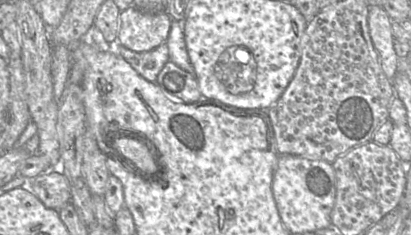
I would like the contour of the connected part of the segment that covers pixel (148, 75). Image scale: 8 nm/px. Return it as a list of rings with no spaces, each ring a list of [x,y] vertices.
[[[119,42],[109,44],[110,51],[122,56],[140,76],[150,82],[157,81],[159,72],[170,60],[169,49],[166,42],[146,52],[132,51]]]

